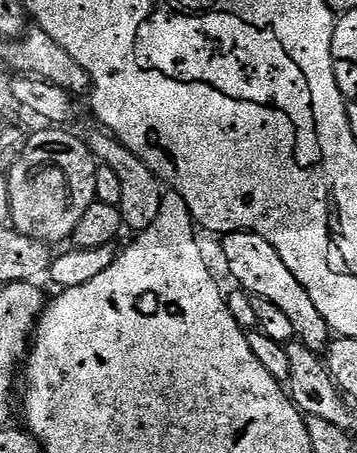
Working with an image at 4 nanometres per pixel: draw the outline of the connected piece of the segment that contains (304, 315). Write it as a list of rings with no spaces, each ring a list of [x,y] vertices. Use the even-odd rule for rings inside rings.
[[[234,231],[225,234],[223,239],[224,259],[228,262],[228,271],[242,286],[253,287],[259,298],[274,301],[274,305],[278,305],[282,313],[292,318],[297,336],[305,343],[323,344],[329,338],[330,330],[318,311],[318,305],[314,305],[314,300],[310,293],[306,293],[302,281],[298,281],[298,277],[294,277],[294,273],[286,269],[286,261],[278,257],[278,249],[274,249],[274,245],[266,241],[266,237],[255,235],[253,231]]]

